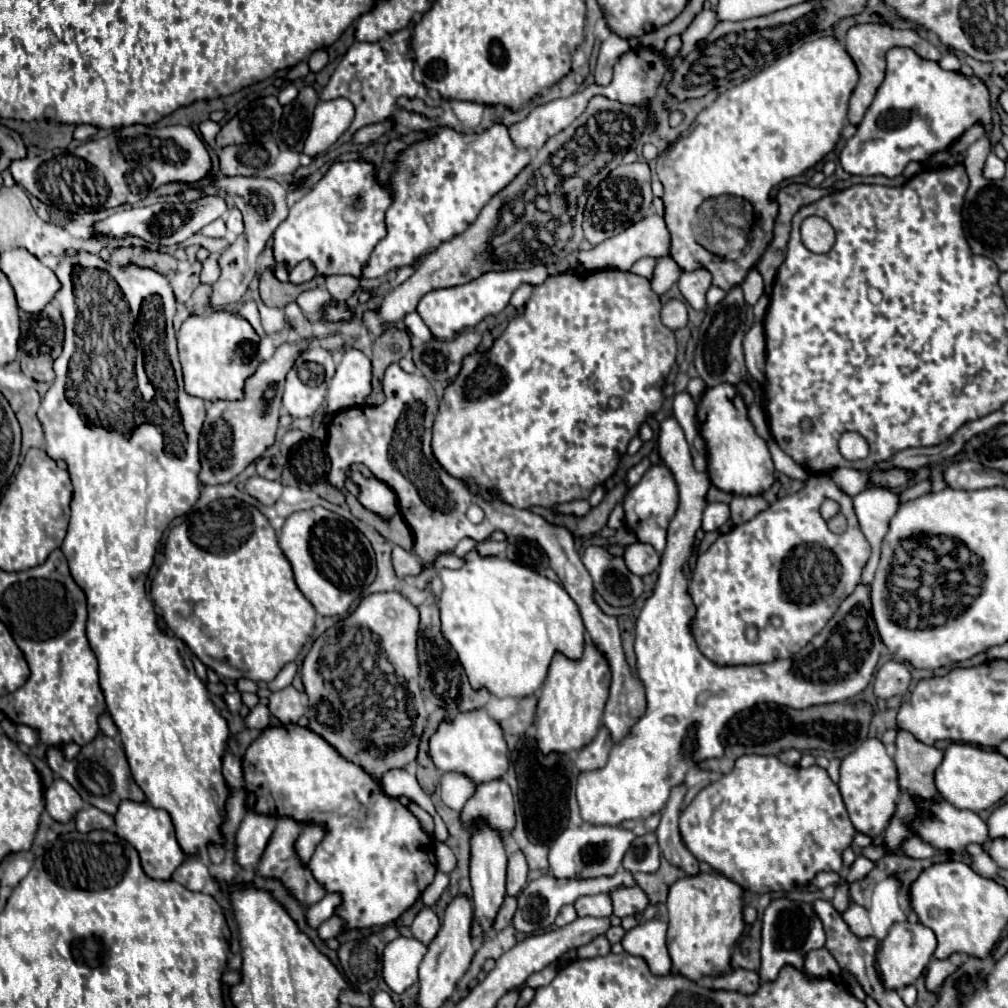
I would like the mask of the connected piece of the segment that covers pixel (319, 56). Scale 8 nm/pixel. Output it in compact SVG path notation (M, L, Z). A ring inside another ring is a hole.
M319 50L319 52L315 52L315 54L309 58L309 68L311 68L311 72L319 72L325 64L327 64L327 52L325 52L325 50Z

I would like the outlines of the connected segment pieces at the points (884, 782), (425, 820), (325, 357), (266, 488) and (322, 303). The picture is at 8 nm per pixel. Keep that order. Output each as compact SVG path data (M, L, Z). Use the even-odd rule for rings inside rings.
M869 738L855 752L851 752L843 758L839 790L841 790L849 818L851 818L857 832L877 836L879 832L885 830L889 818L895 812L895 800L899 794L899 780L897 780L895 762L887 756L881 740Z
M409 804L409 810L419 818L419 822L421 822L421 826L429 832L429 834L433 834L433 818L423 810L423 808L419 808L417 804Z
M311 348L307 352L307 360L305 362L315 362L315 364L321 364L325 370L331 370L335 372L335 362L333 362L333 356L331 352L323 350L323 348Z
M251 476L247 480L247 484L245 484L245 490L253 498L257 498L261 504L273 506L279 500L279 496L281 496L283 486L279 482L271 482L271 480L265 480L261 476Z
M313 288L313 290L301 292L297 298L297 304L301 306L301 310L309 316L311 314L323 314L325 306L331 302L333 302L333 298L325 288Z

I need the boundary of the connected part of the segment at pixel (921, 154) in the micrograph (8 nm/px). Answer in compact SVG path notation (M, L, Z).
M891 48L887 52L887 70L885 80L879 86L873 104L867 108L861 124L857 126L857 134L847 140L841 150L841 166L849 174L861 176L887 176L895 178L903 172L903 168L915 160L925 162L933 152L947 148L955 138L959 138L973 122L981 120L985 128L989 128L989 94L987 88L975 78L969 80L959 72L947 72L937 62L923 60L911 48Z

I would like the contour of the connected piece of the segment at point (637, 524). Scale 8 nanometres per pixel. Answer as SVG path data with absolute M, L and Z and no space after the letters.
M651 466L643 474L641 482L637 486L633 486L623 500L627 526L635 532L639 542L651 544L659 554L663 554L667 526L677 512L677 504L679 504L679 488L675 484L675 478L671 476L671 470L665 466Z

